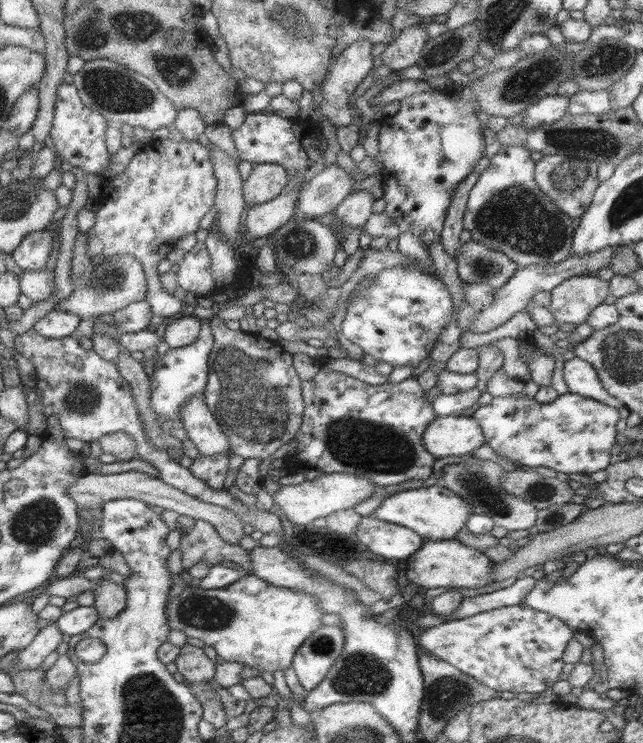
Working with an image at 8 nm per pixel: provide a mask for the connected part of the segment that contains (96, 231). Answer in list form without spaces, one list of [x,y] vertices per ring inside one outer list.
[[[145,141],[129,160],[127,168],[101,183],[99,210],[87,234],[87,256],[131,255],[140,264],[146,279],[145,302],[153,315],[167,320],[181,310],[181,303],[163,289],[157,265],[181,236],[199,229],[199,220],[214,206],[216,178],[208,149],[197,141]]]

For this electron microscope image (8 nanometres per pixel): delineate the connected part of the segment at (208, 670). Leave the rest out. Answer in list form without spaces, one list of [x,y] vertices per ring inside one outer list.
[[[185,643],[177,653],[174,664],[176,671],[189,683],[213,680],[215,661],[207,658],[201,648]]]

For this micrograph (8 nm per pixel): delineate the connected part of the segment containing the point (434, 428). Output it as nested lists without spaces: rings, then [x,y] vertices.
[[[436,416],[422,434],[423,448],[436,458],[471,453],[483,443],[480,424],[472,416]]]

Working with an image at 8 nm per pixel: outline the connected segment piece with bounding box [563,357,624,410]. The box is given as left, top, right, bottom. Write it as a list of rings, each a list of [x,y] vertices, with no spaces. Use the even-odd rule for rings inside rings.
[[[571,358],[563,364],[563,380],[571,394],[580,394],[584,398],[592,398],[601,404],[612,406],[619,410],[624,404],[611,396],[597,377],[597,374],[591,364],[580,360],[579,358]]]

